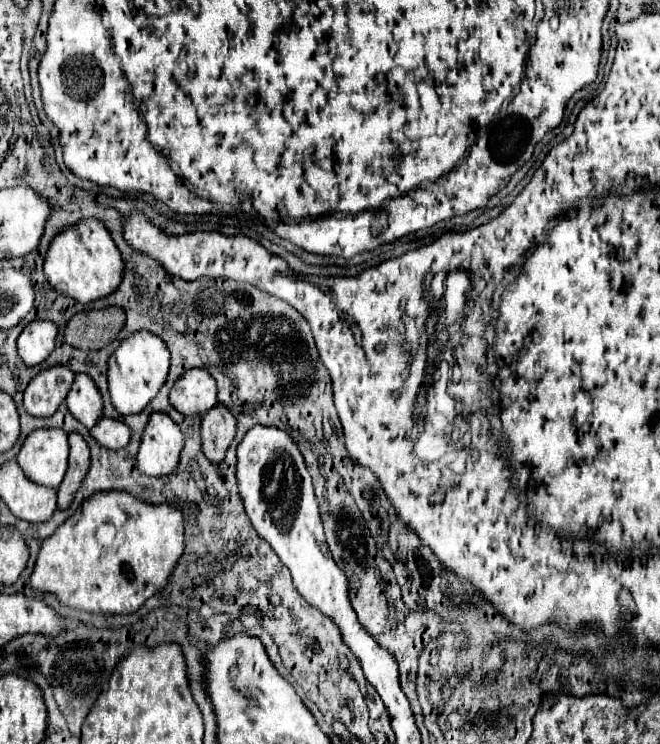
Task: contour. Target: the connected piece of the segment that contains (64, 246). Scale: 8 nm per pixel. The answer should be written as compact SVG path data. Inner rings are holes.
M81 219L75 225L63 227L47 249L43 271L47 283L61 295L67 295L79 303L89 303L107 297L121 283L123 259L121 253L107 231L107 227L97 219Z

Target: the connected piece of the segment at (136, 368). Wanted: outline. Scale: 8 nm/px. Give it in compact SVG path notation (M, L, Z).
M137 331L131 337L123 339L117 351L109 357L107 365L107 381L109 381L109 395L113 407L121 415L139 413L145 409L145 405L159 393L161 385L165 383L167 371L169 371L169 351L165 343L149 331Z

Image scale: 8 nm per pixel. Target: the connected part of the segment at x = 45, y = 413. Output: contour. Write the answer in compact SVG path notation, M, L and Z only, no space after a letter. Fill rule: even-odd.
M55 365L43 369L25 389L23 407L33 417L49 417L65 401L75 373L67 367Z

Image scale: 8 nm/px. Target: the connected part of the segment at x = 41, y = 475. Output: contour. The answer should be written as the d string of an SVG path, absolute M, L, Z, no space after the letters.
M37 429L27 435L17 465L23 473L41 485L59 487L67 469L67 433L61 429Z

